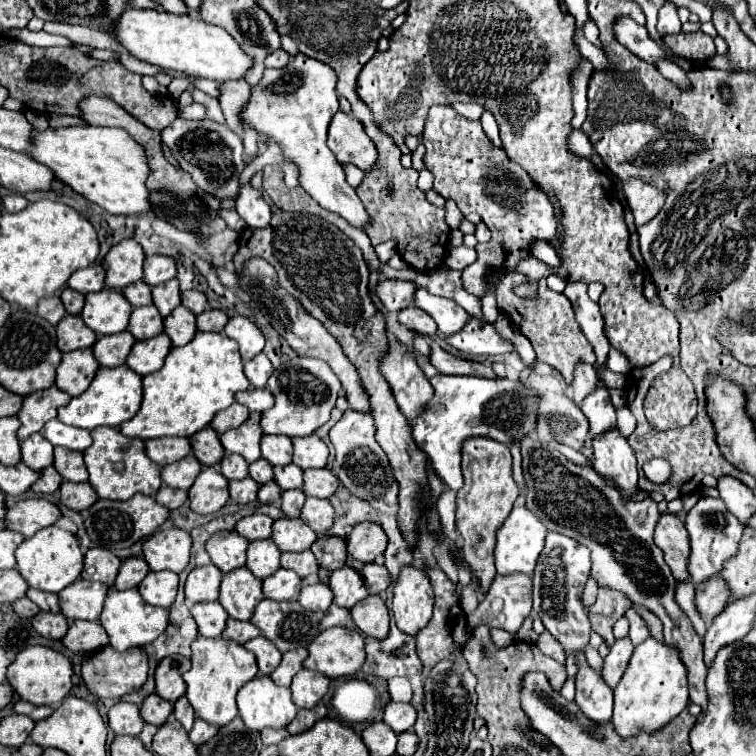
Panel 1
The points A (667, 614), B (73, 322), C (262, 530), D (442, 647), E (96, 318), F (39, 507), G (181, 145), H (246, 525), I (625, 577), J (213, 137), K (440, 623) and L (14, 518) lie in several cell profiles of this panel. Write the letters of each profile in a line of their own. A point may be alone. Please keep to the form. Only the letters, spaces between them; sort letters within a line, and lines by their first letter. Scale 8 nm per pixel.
A I
B
C H
D K
E
F L
G J

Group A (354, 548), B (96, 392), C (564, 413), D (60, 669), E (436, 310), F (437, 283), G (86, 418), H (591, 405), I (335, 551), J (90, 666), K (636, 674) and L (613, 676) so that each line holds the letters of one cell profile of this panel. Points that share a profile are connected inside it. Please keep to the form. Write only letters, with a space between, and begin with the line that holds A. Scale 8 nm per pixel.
A
B G
C
D
E
F
H
I
J
K
L

